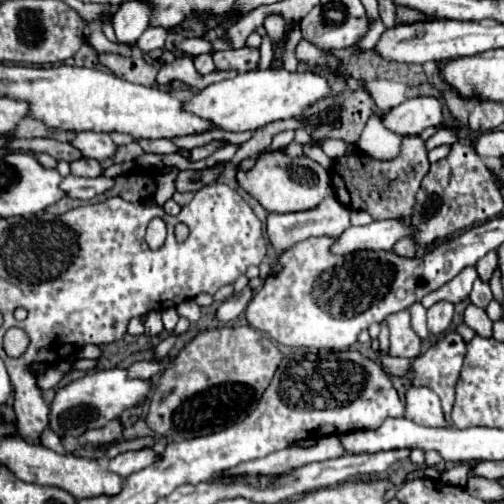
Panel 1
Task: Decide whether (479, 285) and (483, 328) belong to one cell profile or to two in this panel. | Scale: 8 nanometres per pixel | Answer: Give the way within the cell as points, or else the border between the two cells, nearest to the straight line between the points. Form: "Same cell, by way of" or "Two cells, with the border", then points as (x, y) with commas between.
Two cells, with the border (469, 303), (474, 304), (475, 306), (478, 306), (479, 308), (483, 308), (483, 310), (485, 310)

